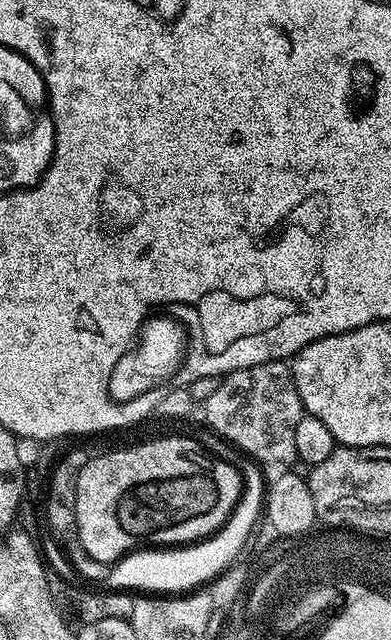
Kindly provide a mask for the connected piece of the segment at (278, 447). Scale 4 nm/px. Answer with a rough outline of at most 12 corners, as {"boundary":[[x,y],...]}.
{"boundary":[[290,363],[222,377],[207,424],[260,465],[296,459]]}

